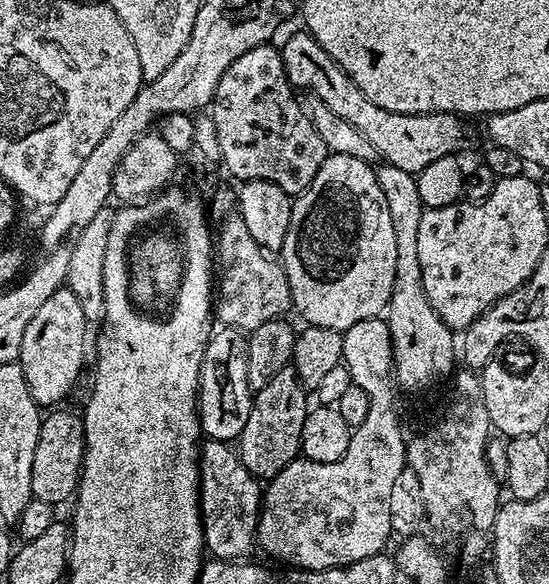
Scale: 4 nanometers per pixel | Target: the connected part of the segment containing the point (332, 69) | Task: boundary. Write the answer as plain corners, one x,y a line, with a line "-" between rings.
299,31
294,33
280,48
280,60
284,63
288,81
291,82
293,89
301,90
300,88
305,88
308,94
311,94
326,106
330,106
330,110
334,110
334,114
338,114
338,118
343,118
346,122
350,122
350,126
354,126
354,130
359,130
370,141
370,146
374,146
377,157
383,163
392,164
398,167
399,170
417,174
424,167
429,166
429,164
436,162
440,158
461,154
460,152
475,146
476,128
472,125
475,123
469,122
467,119
453,113
423,112
422,114
398,114
397,112
382,110
382,106
370,102
366,98
366,94
362,94
362,90
358,90
356,83
338,67
334,62
334,58
330,58
330,54
326,54
326,50
322,50
322,46
313,36
308,35
307,31

